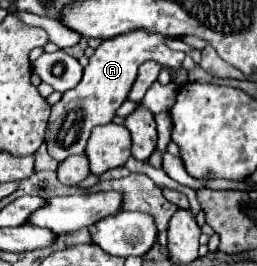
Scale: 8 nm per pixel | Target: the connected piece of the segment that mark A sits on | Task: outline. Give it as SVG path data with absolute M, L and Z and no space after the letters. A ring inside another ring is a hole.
M130 31L102 41L90 57L90 63L84 67L82 81L74 89L66 91L62 99L52 107L50 123L46 129L46 145L50 157L54 157L56 161L64 161L70 155L84 153L90 131L96 125L106 125L112 121L114 111L128 97L136 71L144 61L152 59L170 71L180 71L184 57L184 53L172 51L166 45L166 37L150 31Z

